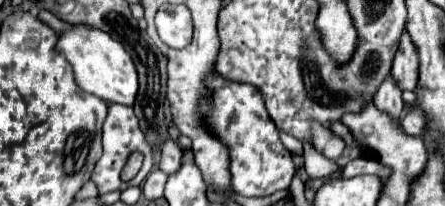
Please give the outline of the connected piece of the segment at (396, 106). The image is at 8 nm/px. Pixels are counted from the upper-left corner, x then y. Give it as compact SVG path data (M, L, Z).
M391 73L379 85L379 89L375 93L375 103L379 103L379 107L387 107L387 111L391 111L393 115L401 115L401 111L405 107L403 91Z

